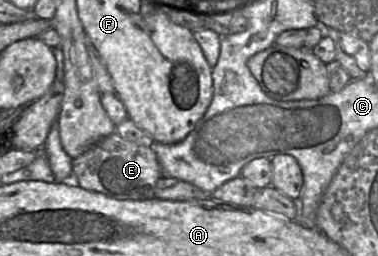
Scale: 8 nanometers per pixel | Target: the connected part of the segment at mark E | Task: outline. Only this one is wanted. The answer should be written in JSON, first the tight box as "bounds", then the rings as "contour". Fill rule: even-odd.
{"bounds":[72,132,163,200],"contour":[[[116,132],[72,160],[73,182],[81,188],[120,200],[154,198],[158,180],[163,177],[155,152],[121,138]]]}

